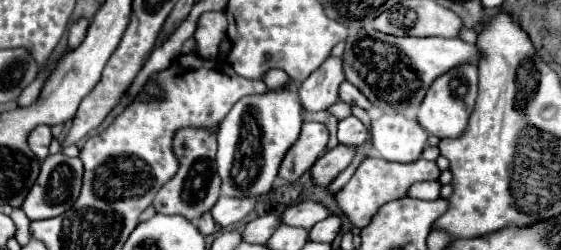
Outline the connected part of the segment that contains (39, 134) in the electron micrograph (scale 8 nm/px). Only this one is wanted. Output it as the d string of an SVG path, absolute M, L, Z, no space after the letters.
M39 125L35 128L35 131L29 133L27 137L27 143L29 143L29 149L43 161L47 157L47 151L49 151L49 143L53 139L51 127L47 125Z

